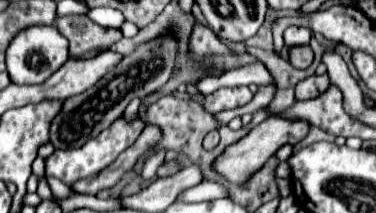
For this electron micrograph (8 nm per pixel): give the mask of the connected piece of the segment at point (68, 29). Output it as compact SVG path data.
M62 16L56 18L56 26L62 36L70 42L70 54L82 56L96 48L110 48L122 38L122 32L116 28L102 28L88 20L88 16Z

